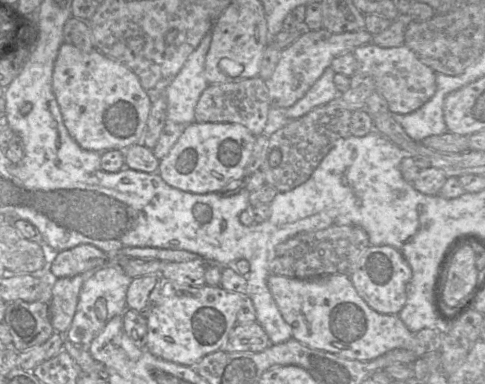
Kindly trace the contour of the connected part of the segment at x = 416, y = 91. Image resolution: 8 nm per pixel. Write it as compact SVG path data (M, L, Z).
M373 43L356 47L353 51L357 61L357 72L371 76L375 81L375 91L387 101L389 112L409 114L425 104L436 92L436 72L424 64L406 45L399 47L380 47Z

